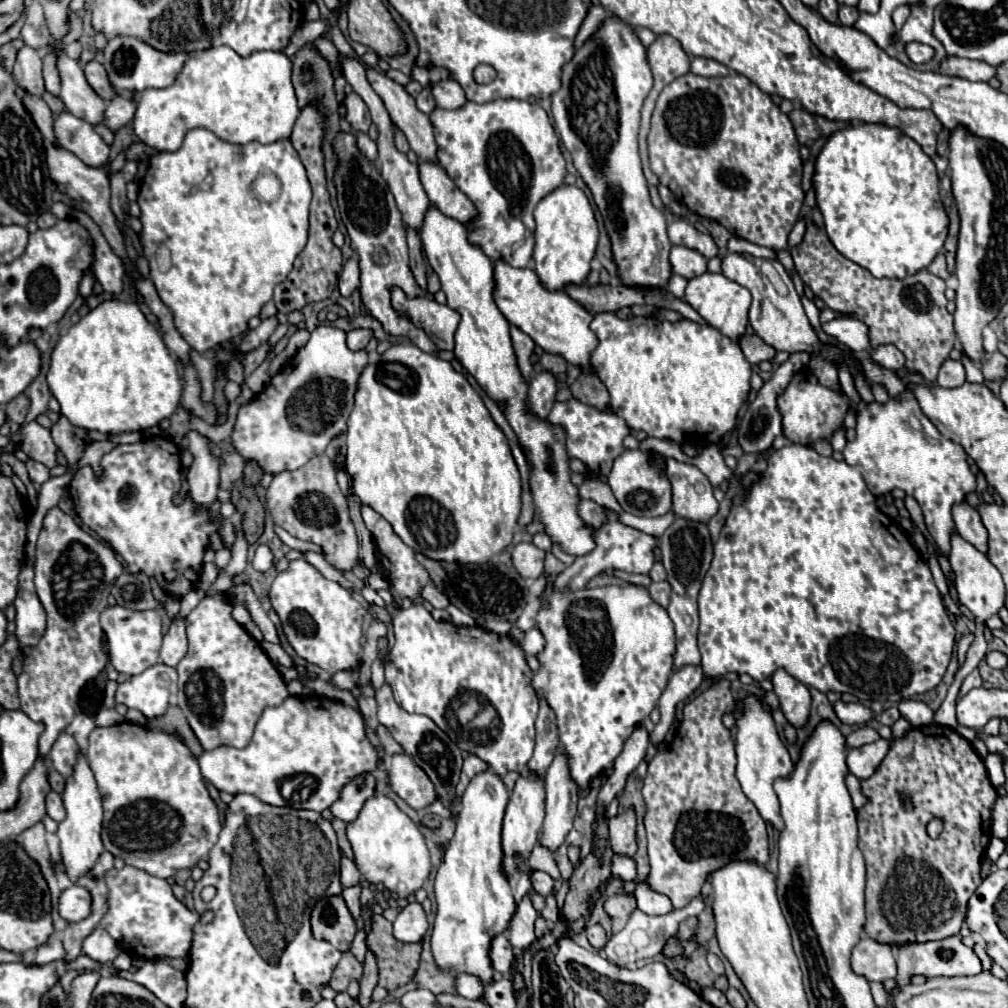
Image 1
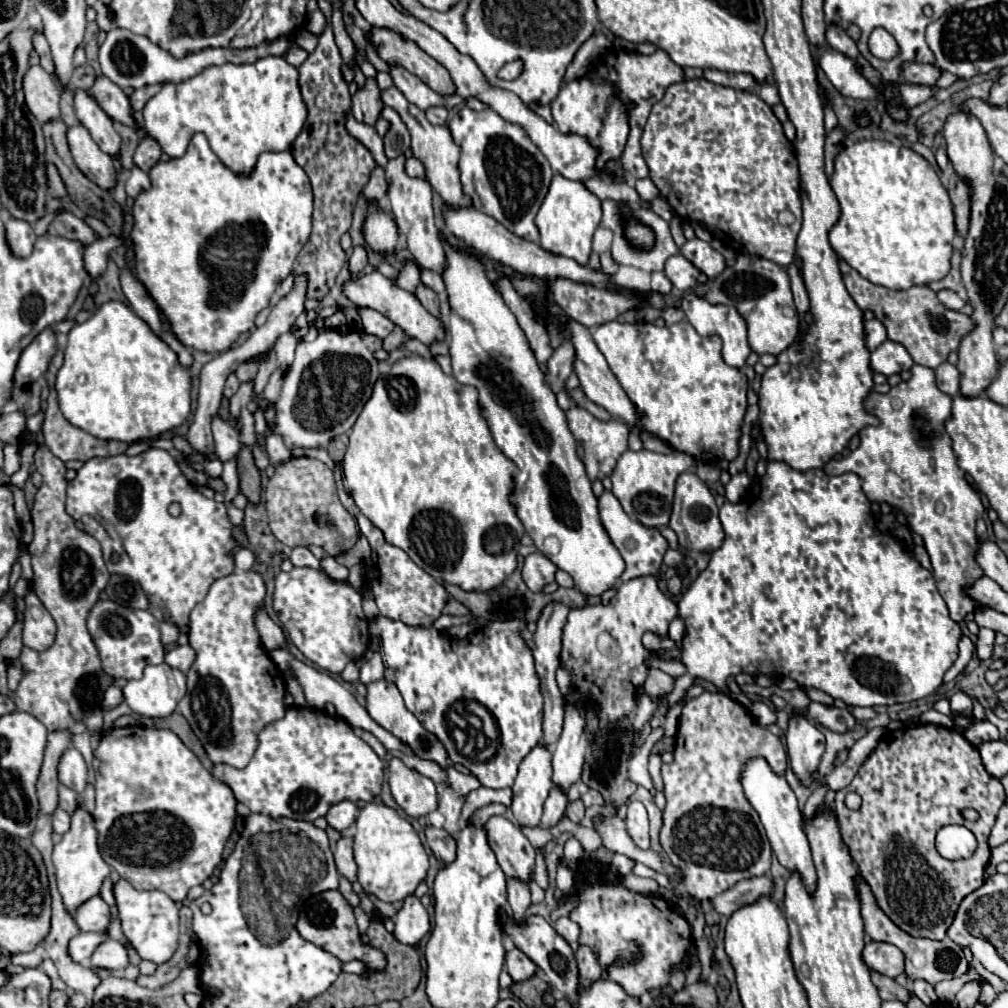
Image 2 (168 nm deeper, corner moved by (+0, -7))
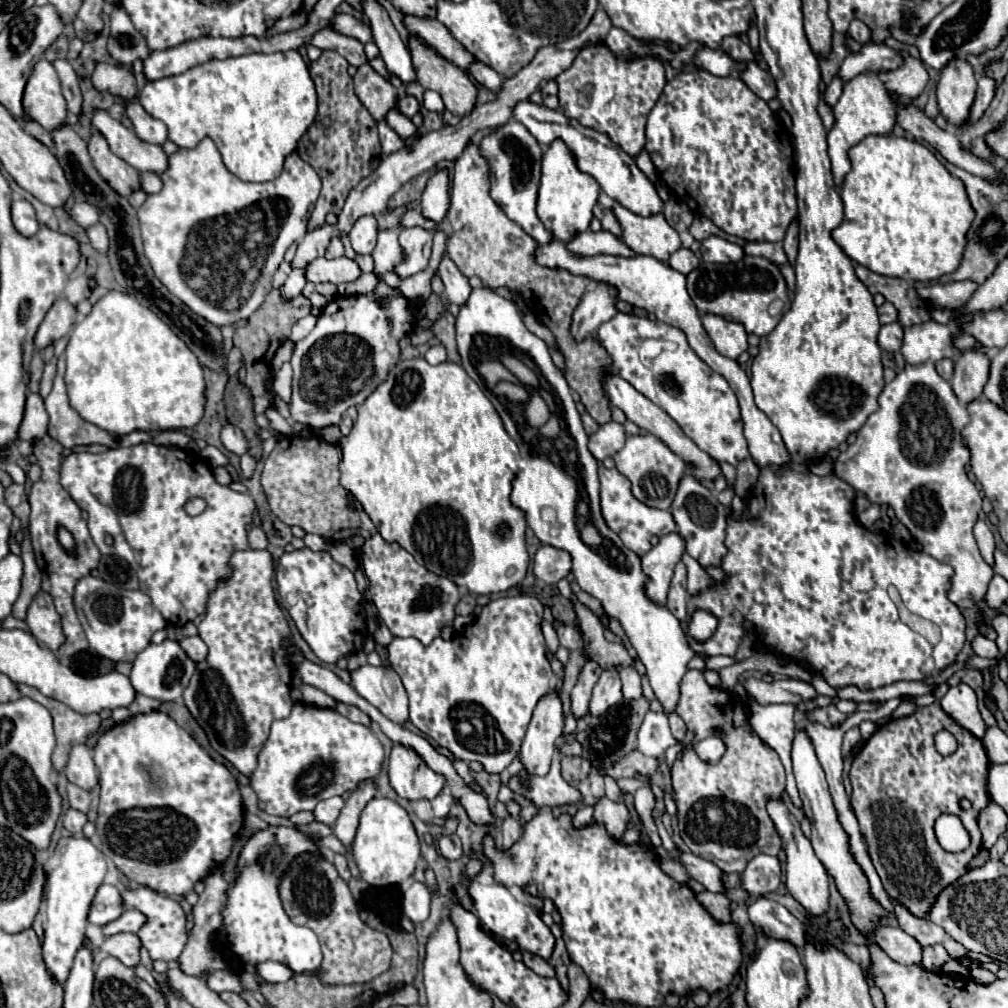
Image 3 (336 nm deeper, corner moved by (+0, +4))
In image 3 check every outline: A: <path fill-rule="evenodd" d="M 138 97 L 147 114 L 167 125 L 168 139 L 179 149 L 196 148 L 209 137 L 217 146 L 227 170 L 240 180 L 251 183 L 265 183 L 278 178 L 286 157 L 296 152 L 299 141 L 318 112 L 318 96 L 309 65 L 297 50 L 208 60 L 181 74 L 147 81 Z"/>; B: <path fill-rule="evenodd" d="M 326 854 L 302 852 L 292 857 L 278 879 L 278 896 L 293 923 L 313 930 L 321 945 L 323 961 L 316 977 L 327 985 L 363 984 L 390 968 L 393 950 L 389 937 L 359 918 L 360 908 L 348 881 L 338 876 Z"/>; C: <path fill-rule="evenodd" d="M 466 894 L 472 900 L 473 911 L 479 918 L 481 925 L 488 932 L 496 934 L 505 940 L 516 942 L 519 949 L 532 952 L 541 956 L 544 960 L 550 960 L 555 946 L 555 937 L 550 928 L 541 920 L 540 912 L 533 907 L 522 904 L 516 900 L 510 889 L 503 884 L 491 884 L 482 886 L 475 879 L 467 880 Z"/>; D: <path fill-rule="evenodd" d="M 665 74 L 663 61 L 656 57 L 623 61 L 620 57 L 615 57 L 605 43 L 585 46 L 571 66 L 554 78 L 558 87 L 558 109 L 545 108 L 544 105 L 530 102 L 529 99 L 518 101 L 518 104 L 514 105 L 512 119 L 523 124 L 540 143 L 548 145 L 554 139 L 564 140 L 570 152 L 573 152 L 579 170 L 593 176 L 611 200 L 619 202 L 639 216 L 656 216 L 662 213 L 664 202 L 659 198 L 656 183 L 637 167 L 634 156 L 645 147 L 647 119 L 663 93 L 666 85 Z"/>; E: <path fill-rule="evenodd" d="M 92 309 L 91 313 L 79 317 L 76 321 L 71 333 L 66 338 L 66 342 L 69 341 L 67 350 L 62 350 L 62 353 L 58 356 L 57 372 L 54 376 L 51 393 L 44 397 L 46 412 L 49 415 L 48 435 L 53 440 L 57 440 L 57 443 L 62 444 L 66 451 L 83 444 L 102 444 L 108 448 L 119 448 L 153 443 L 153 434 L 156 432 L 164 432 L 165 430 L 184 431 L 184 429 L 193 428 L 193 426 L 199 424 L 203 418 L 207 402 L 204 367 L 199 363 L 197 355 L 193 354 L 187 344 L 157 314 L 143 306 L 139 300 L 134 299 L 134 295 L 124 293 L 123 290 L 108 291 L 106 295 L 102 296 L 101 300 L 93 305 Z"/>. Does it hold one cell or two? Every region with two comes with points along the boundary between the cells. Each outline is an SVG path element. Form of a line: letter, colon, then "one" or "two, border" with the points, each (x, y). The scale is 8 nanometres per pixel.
A: one
B: one
C: one
D: two, border (558, 108), (564, 115), (576, 119), (584, 127), (590, 127), (604, 133), (633, 157)
E: two, border (62, 353), (68, 402), (79, 414), (111, 433), (141, 430), (152, 434)

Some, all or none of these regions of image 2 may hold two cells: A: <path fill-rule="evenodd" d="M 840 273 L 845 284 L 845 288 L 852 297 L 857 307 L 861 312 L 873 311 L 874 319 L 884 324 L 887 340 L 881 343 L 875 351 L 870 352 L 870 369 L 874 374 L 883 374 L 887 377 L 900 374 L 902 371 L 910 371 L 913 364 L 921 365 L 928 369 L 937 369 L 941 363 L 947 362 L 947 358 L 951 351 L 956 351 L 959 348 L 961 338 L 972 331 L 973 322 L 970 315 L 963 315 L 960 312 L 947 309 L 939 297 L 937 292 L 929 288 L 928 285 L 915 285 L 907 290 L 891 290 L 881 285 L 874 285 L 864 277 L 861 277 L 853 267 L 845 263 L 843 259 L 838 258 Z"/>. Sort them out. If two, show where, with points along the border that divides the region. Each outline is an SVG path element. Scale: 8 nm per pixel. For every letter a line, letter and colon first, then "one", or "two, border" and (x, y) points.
A: two, border (887, 340), (898, 342), (907, 351), (914, 363)

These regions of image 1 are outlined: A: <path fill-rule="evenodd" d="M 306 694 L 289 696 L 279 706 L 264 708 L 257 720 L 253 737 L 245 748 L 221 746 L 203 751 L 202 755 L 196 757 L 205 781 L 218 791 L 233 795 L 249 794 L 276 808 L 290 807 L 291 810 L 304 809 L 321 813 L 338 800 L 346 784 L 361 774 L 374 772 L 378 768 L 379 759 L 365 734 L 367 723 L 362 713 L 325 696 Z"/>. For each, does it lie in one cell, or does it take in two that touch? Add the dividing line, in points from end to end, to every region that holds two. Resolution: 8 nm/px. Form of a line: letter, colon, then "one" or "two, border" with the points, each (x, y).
A: one

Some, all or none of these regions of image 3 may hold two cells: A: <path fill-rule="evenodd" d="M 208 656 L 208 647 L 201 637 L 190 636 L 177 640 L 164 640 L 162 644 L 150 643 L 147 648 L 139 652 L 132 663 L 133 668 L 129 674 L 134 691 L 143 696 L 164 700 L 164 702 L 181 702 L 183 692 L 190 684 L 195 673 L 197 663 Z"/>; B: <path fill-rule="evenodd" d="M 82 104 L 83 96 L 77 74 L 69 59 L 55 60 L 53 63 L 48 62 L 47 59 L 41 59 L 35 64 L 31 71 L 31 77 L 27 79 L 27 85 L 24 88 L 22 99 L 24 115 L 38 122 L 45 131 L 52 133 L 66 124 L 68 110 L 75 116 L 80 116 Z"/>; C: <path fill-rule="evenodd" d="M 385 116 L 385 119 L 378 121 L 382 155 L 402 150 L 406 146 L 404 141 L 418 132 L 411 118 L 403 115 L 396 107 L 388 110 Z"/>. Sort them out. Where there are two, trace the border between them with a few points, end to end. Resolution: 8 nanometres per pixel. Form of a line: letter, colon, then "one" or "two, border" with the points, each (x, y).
A: two, border (179, 641), (180, 647), (196, 663)
B: two, border (52, 63), (60, 86), (68, 109)
C: two, border (385, 119), (384, 121), (404, 140)

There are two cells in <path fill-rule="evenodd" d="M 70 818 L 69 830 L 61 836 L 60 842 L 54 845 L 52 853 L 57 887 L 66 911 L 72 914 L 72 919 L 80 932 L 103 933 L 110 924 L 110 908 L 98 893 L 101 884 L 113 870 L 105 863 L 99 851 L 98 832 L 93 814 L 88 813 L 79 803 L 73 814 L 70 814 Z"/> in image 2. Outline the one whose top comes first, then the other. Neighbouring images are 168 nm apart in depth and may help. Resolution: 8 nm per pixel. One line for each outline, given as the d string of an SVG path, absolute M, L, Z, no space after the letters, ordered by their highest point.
M79 803L73 814L70 814L70 818L69 830L61 836L60 842L54 845L52 861L62 902L66 911L72 914L81 903L98 895L101 884L113 870L105 863L99 851L98 832L93 814L88 813Z
M99 895L87 899L72 912L72 919L80 932L103 933L110 924L110 908Z

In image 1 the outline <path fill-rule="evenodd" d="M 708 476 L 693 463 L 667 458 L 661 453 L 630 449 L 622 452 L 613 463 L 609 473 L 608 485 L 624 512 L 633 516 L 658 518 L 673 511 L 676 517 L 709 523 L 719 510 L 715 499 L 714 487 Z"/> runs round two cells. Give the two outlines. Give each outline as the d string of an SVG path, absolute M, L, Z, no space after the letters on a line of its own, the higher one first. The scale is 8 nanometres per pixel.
M640 448L625 449L613 463L608 485L623 511L628 514L658 518L672 511L672 486L666 475L666 464L661 453Z
M664 457L672 486L672 511L676 517L709 523L719 510L708 476L693 463Z

